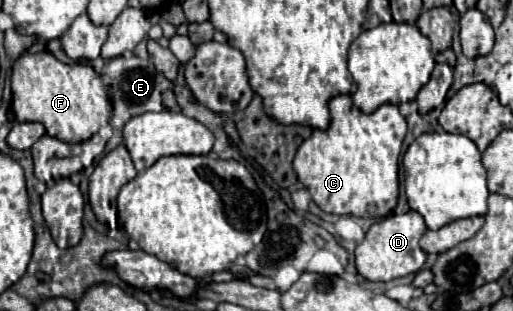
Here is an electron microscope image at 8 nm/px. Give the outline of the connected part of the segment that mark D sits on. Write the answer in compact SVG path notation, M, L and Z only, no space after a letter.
M409 210L405 214L391 214L377 220L367 230L365 240L355 248L357 272L371 282L387 282L419 272L427 260L427 254L419 248L419 238L425 234L425 230L425 220L415 210Z

